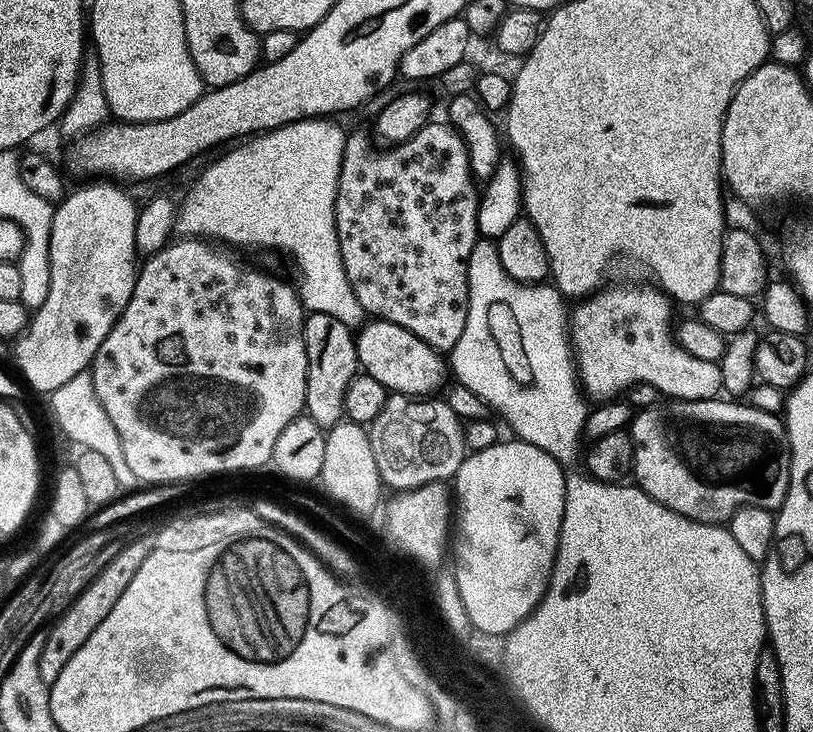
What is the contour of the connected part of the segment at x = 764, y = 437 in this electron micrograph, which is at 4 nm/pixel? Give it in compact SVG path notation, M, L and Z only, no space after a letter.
M732 398L676 400L675 402L668 402L665 408L648 408L645 412L637 411L632 418L630 435L632 437L632 445L634 446L632 476L638 487L662 506L666 506L686 518L696 520L699 524L727 525L732 515L740 508L779 510L788 493L788 487L790 486L790 464L792 462L792 448L788 445L788 429L785 428L784 421L779 415L767 413L766 410L753 407L751 403L737 402Z

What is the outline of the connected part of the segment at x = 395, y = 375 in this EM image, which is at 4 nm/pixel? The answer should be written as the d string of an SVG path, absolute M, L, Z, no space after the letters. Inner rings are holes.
M374 318L367 321L357 333L356 353L365 375L374 378L389 393L415 398L431 397L447 385L446 378L450 376L449 365L445 359L442 360L443 355L437 349L389 320Z

